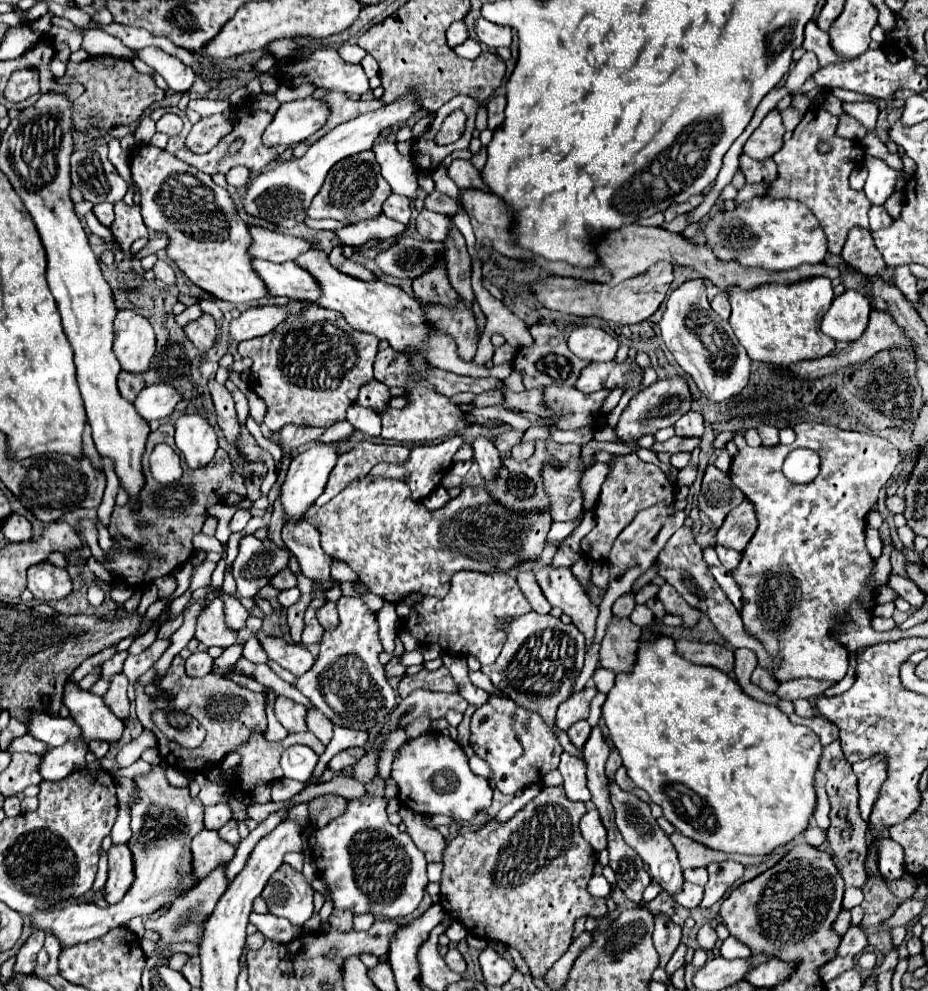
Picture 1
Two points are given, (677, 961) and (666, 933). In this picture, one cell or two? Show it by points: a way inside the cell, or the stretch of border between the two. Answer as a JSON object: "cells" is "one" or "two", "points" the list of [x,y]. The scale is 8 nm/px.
{"cells":"two","points":[[665,968],[668,964],[668,961],[670,961],[670,959],[672,958],[674,951],[678,948],[678,945],[681,942]]}

